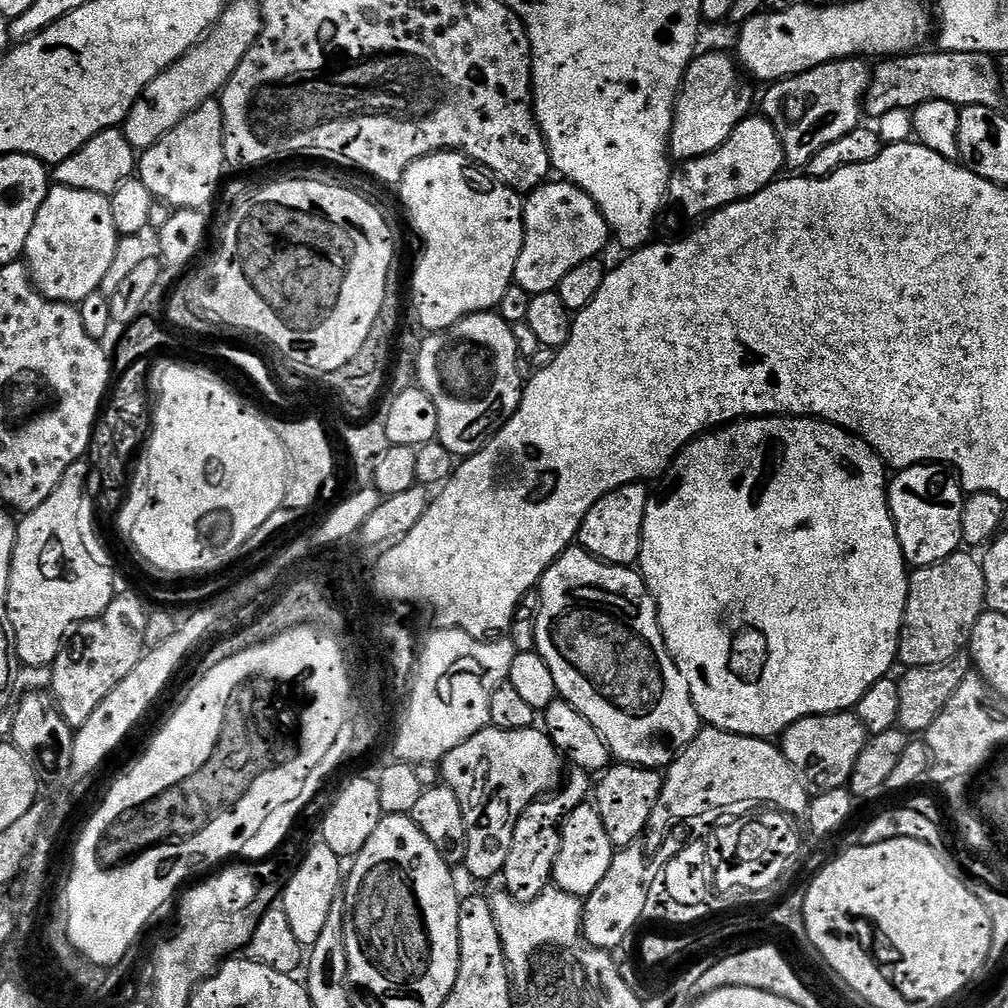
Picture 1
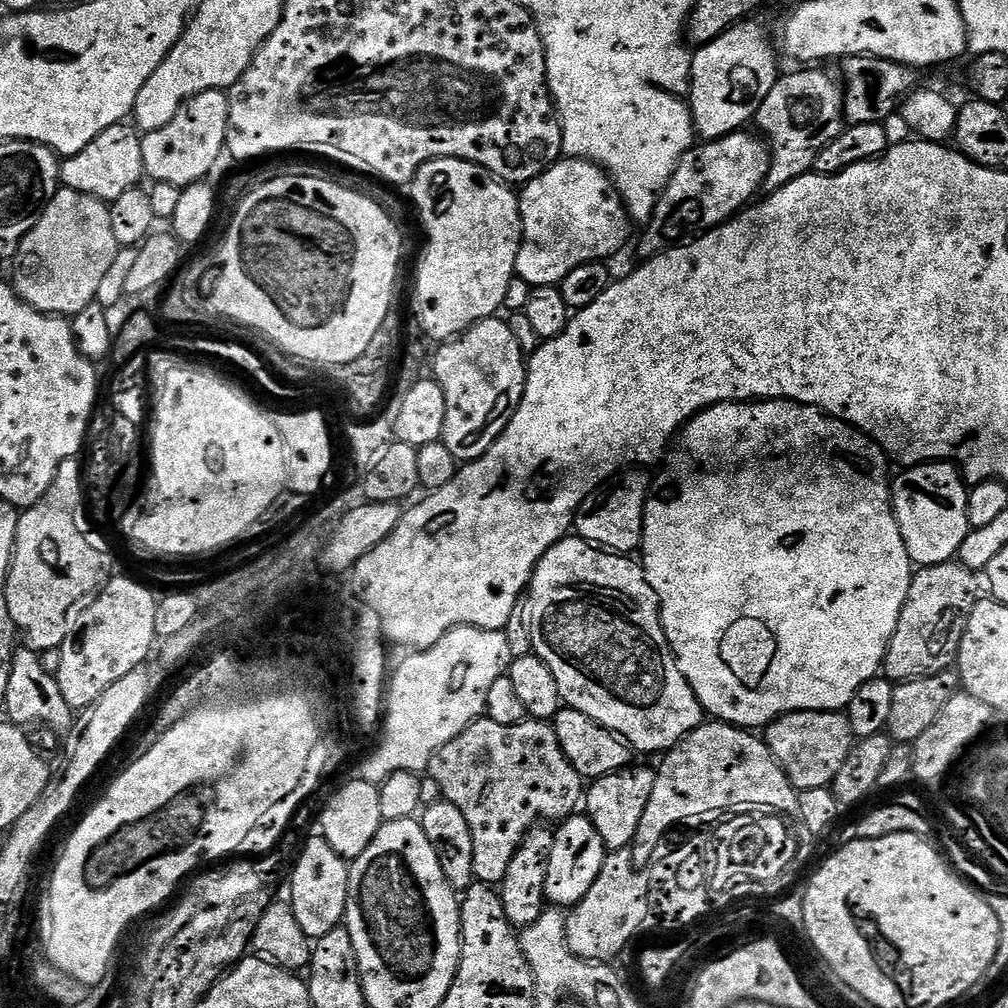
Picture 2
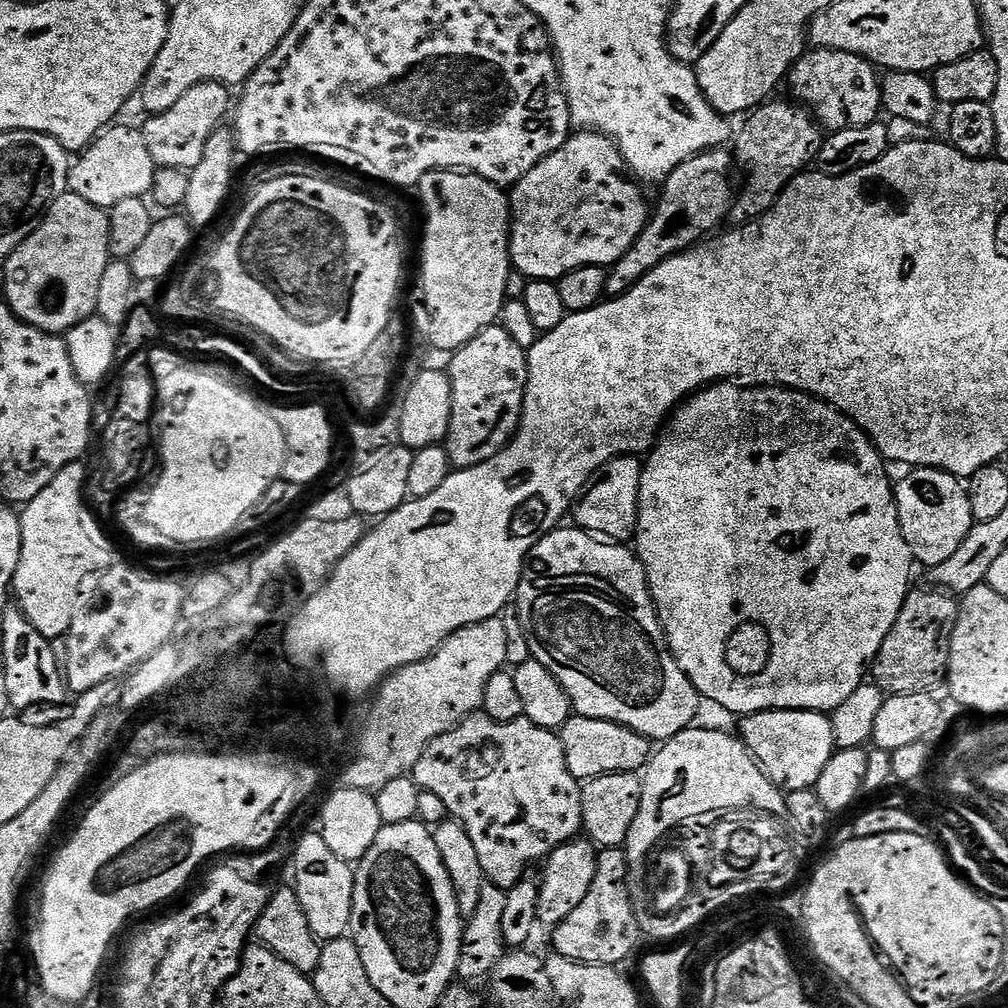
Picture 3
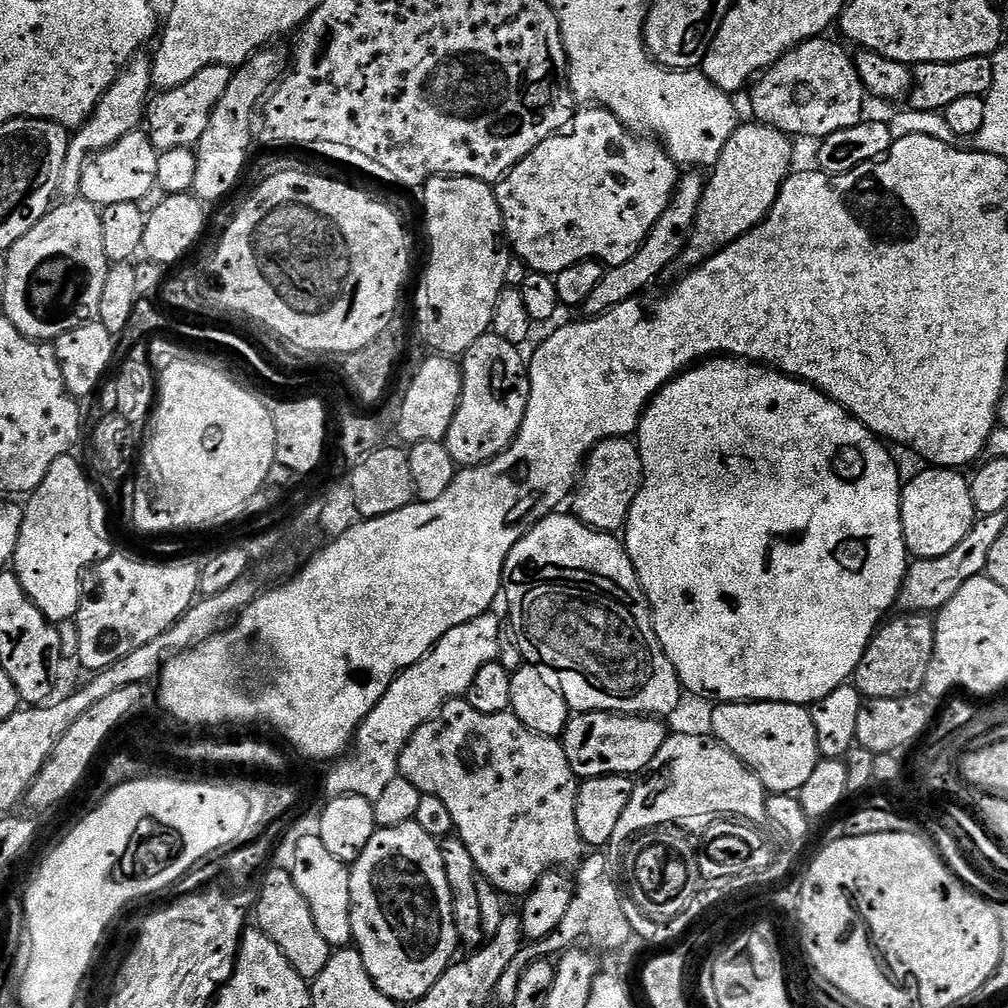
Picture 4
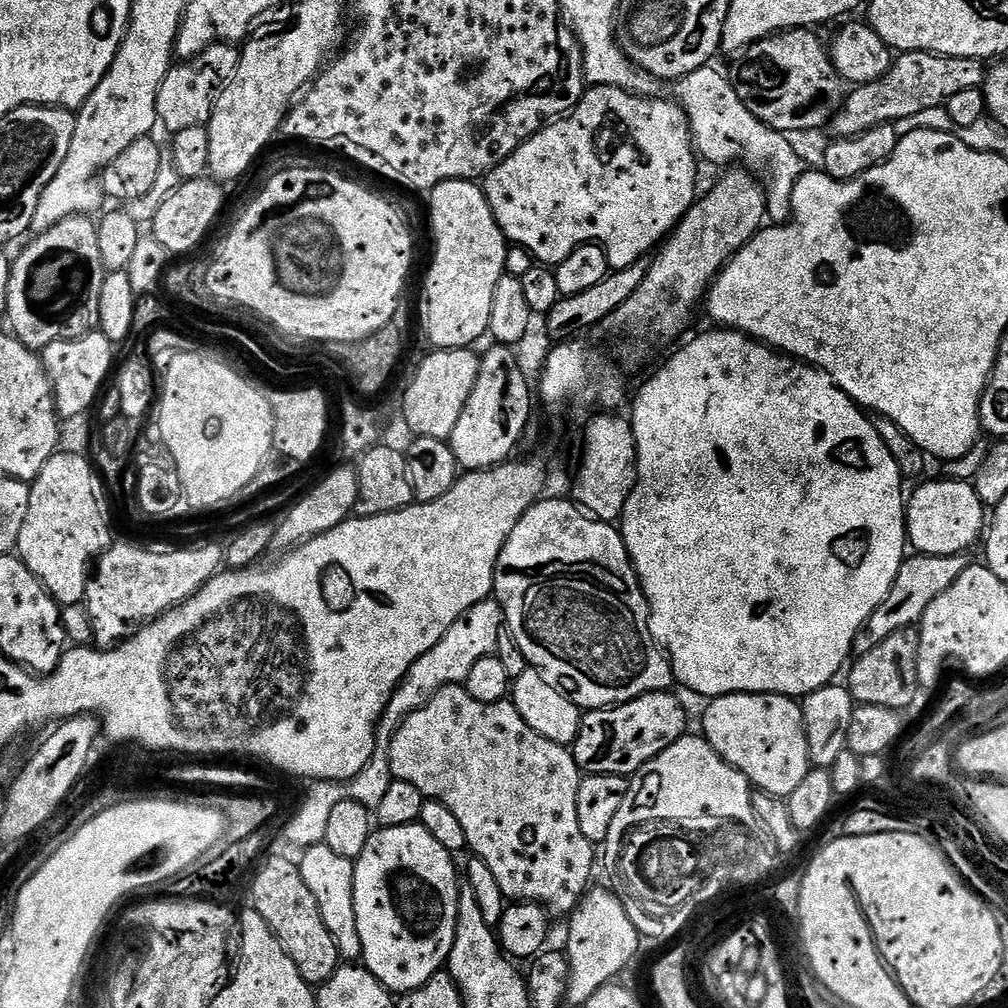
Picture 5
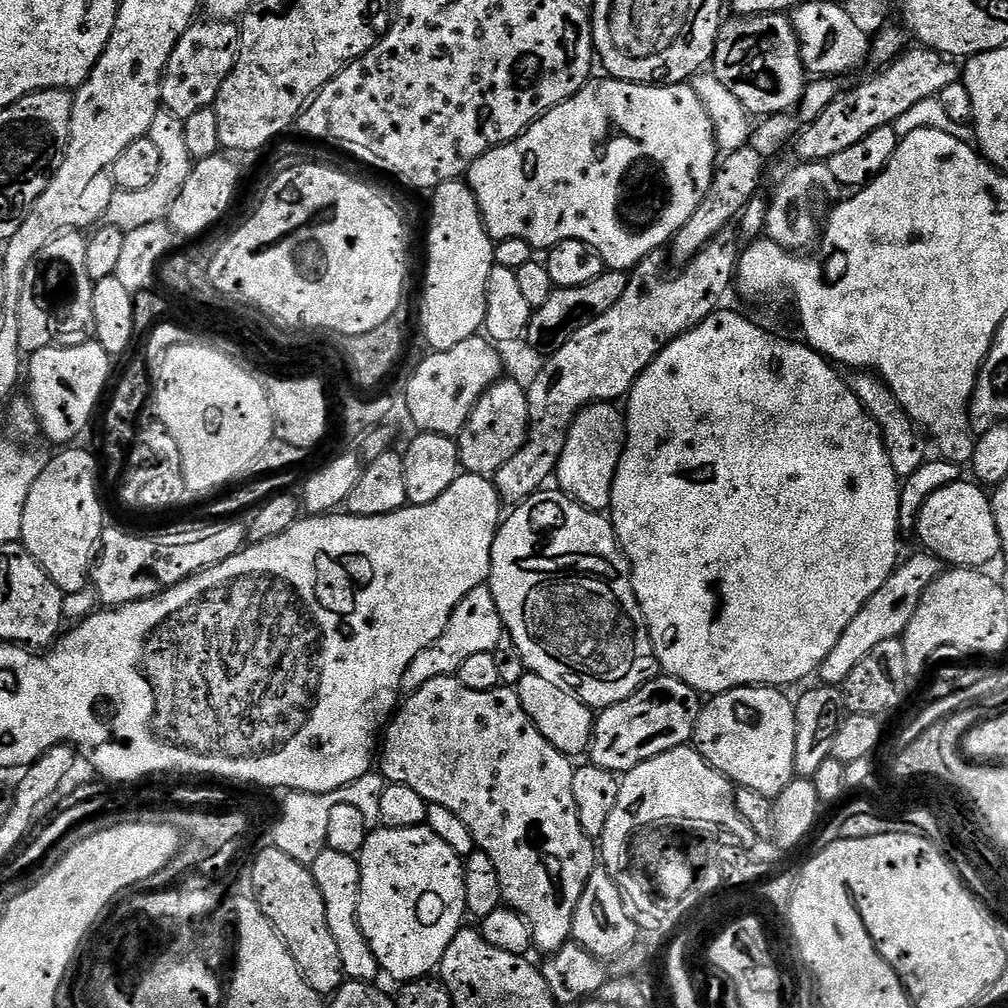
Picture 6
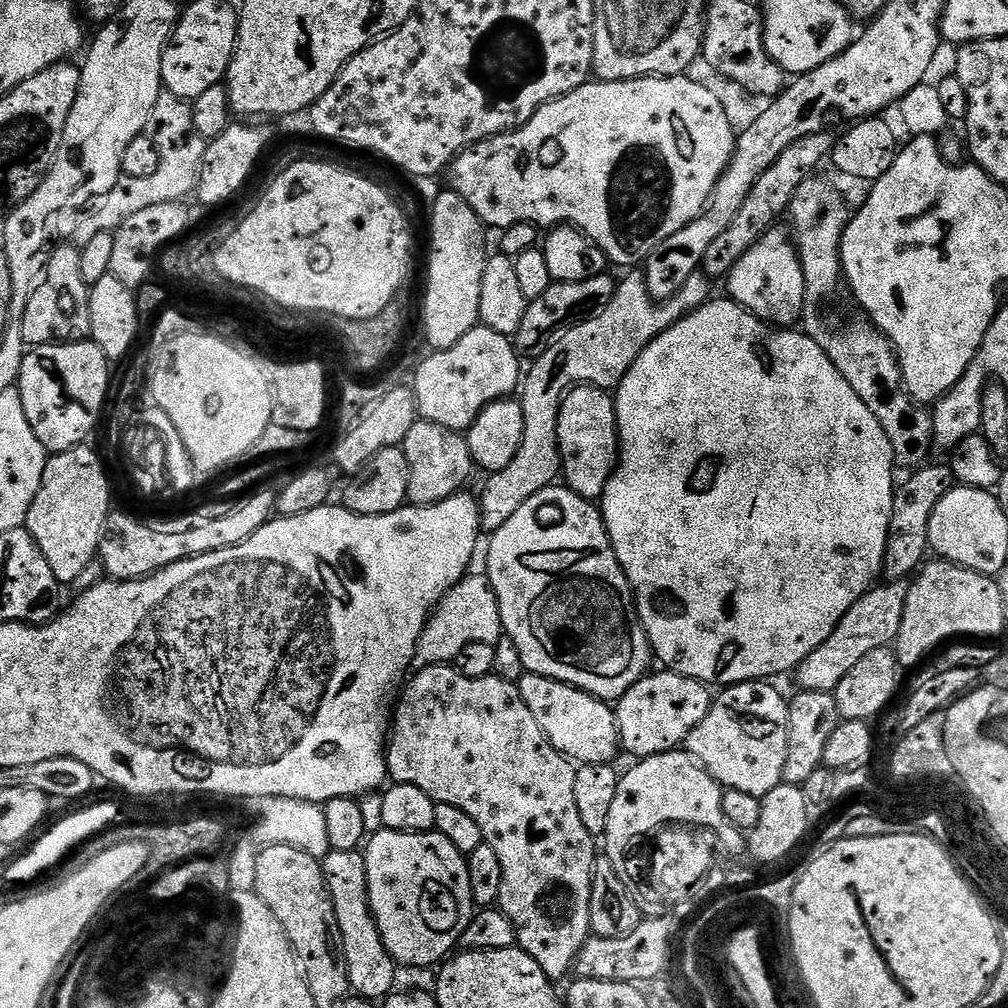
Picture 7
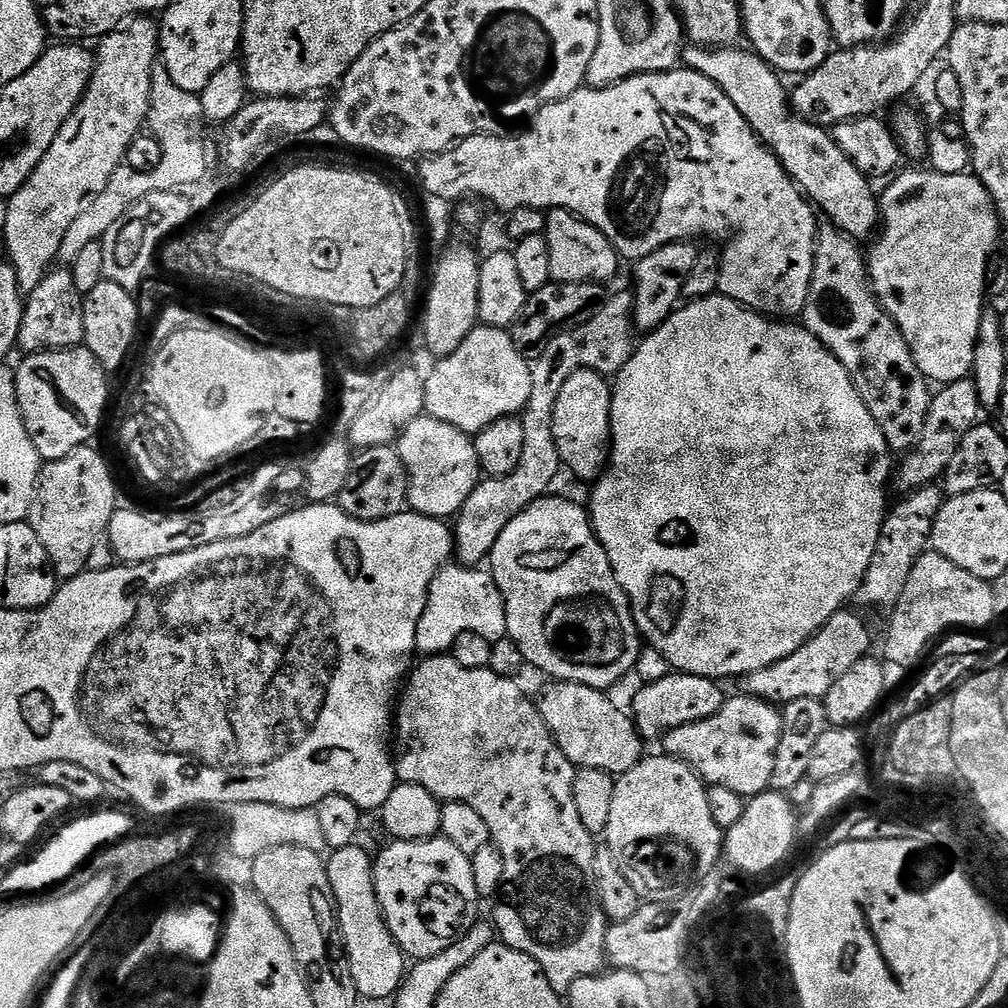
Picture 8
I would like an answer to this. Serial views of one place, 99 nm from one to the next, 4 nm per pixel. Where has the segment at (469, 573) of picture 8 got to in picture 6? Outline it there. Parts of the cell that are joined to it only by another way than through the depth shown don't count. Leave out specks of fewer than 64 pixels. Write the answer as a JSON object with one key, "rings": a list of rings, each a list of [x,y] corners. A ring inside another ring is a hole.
{"rings":[[[481,586],[470,590],[470,594],[466,594],[462,602],[458,602],[446,630],[442,630],[438,639],[426,650],[422,650],[422,654],[418,654],[414,662],[410,662],[404,675],[403,691],[408,694],[417,692],[422,686],[426,686],[426,682],[430,682],[430,678],[455,674],[462,666],[462,662],[466,662],[474,654],[495,652],[498,638],[502,638],[505,631],[491,588]]]}

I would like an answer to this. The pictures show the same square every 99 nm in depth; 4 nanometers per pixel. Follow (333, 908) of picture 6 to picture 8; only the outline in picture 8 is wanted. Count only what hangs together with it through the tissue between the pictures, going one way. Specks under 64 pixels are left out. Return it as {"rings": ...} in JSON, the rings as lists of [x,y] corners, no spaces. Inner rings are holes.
{"rings":[[[359,843],[345,848],[335,849],[327,857],[330,886],[336,899],[338,931],[344,937],[344,948],[348,951],[350,974],[354,978],[354,986],[361,997],[367,1000],[391,1001],[400,991],[406,975],[406,957],[398,946],[398,942],[390,934],[376,897],[376,883],[372,877],[373,857],[368,856]]]}

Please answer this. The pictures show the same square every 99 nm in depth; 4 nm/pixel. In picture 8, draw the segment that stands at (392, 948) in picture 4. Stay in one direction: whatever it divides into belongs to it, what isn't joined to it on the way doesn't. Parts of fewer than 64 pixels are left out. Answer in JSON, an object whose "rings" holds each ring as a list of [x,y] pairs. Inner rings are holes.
{"rings":[[[443,838],[392,840],[389,845],[375,853],[372,869],[384,921],[405,957],[416,962],[428,960],[462,938],[481,915],[482,897],[474,882],[471,859]]]}

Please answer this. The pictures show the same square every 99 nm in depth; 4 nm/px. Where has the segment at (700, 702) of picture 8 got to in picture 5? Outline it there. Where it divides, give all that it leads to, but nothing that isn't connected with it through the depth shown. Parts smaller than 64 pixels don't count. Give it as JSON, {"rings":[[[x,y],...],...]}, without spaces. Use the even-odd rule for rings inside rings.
{"rings":[[[671,691],[647,692],[625,704],[617,704],[611,708],[594,708],[585,711],[580,718],[578,738],[570,746],[574,762],[580,767],[581,773],[614,774],[615,776],[633,777],[638,769],[646,766],[662,750],[674,746],[689,731],[688,712],[678,697],[672,696]]]}

